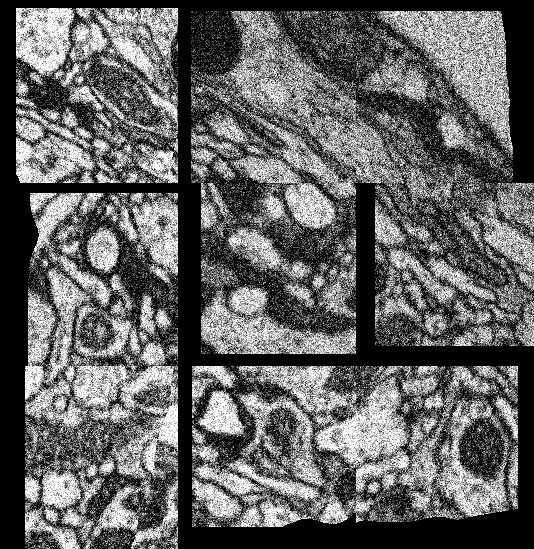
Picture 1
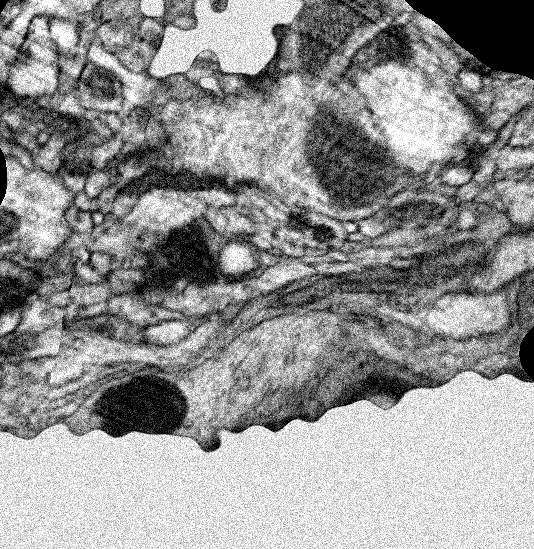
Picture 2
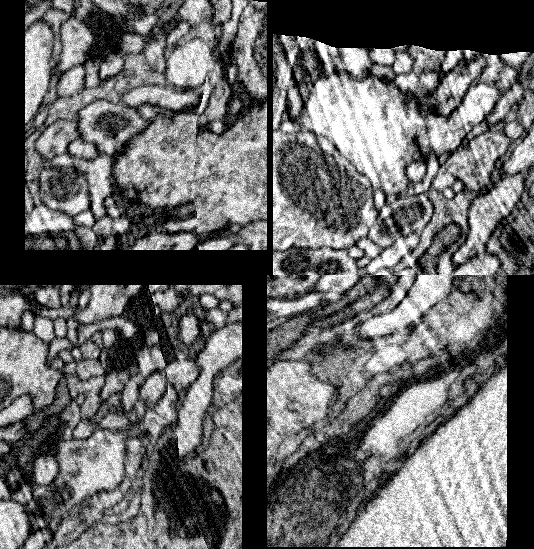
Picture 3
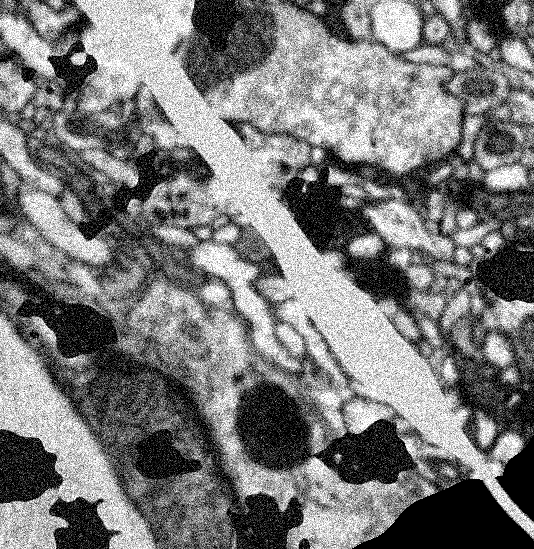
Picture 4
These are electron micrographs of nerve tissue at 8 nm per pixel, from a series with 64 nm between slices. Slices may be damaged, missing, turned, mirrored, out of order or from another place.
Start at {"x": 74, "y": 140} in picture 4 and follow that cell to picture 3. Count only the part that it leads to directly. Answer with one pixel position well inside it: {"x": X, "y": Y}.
{"x": 409, "y": 215}

